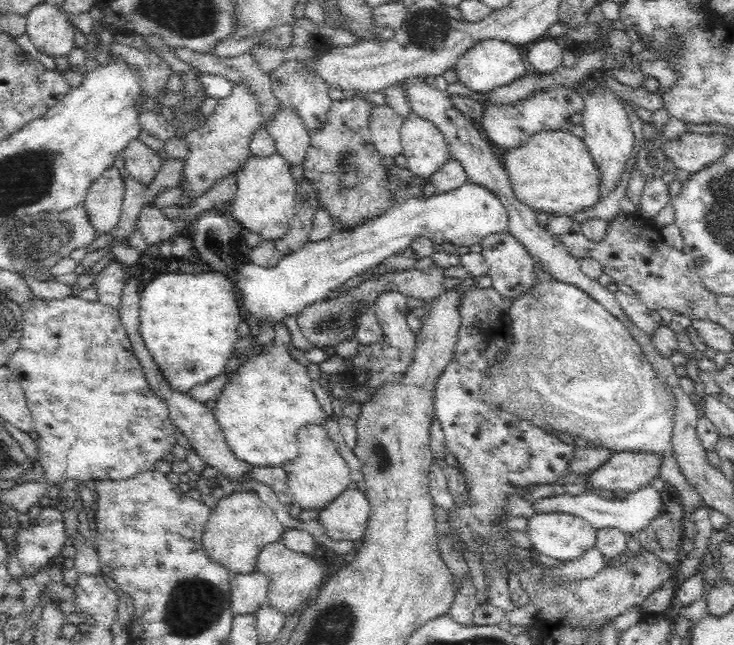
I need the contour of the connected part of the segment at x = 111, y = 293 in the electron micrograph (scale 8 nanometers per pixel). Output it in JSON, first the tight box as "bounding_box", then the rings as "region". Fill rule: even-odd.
{"bounding_box":[94,262,124,308],"region":[[[116,262],[102,268],[94,276],[94,289],[96,289],[97,300],[105,305],[117,308],[121,290],[124,289],[124,271]]]}

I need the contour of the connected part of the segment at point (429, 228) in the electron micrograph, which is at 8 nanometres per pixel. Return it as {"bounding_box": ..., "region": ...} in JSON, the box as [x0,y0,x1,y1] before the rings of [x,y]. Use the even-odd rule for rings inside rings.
{"bounding_box":[235,181,508,330],"region":[[[470,181],[456,190],[436,192],[428,198],[420,191],[412,197],[406,195],[392,210],[362,226],[335,232],[321,242],[308,242],[293,254],[282,257],[275,268],[262,268],[250,261],[244,264],[237,272],[235,283],[240,313],[244,322],[248,314],[252,314],[256,322],[277,322],[279,327],[274,330],[280,330],[288,315],[298,316],[301,310],[323,300],[330,291],[348,280],[378,267],[386,258],[408,251],[417,239],[427,239],[438,246],[450,243],[454,247],[471,247],[481,244],[489,235],[507,231],[507,228],[508,214],[500,200],[490,190]]]}

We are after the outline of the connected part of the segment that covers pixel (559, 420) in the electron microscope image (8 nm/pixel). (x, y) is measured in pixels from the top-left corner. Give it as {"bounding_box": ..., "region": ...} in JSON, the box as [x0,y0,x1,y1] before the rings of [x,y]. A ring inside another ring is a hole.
{"bounding_box":[483,280,706,512],"region":[[[552,280],[536,283],[518,300],[513,300],[509,317],[513,345],[506,352],[504,360],[491,362],[486,376],[491,384],[487,386],[483,398],[491,406],[511,411],[546,433],[569,434],[581,442],[608,448],[614,453],[632,451],[660,454],[662,462],[657,478],[662,480],[666,488],[676,489],[684,510],[690,512],[698,505],[706,508],[700,495],[687,483],[674,457],[674,405],[670,395],[636,340],[632,339],[615,315],[604,310],[599,302],[580,288]]]}

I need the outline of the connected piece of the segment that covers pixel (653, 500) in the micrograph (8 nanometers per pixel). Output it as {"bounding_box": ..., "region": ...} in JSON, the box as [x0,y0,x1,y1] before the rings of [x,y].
{"bounding_box":[532,485,665,533],"region":[[[647,485],[636,493],[628,494],[626,499],[614,499],[607,501],[604,497],[600,497],[587,491],[583,494],[568,495],[558,494],[558,496],[544,497],[536,499],[532,504],[532,512],[535,514],[544,514],[548,512],[570,513],[586,519],[591,525],[600,530],[602,527],[619,528],[622,532],[636,533],[638,530],[646,527],[651,518],[660,516],[664,511],[663,503],[665,496],[656,492],[652,486]]]}

